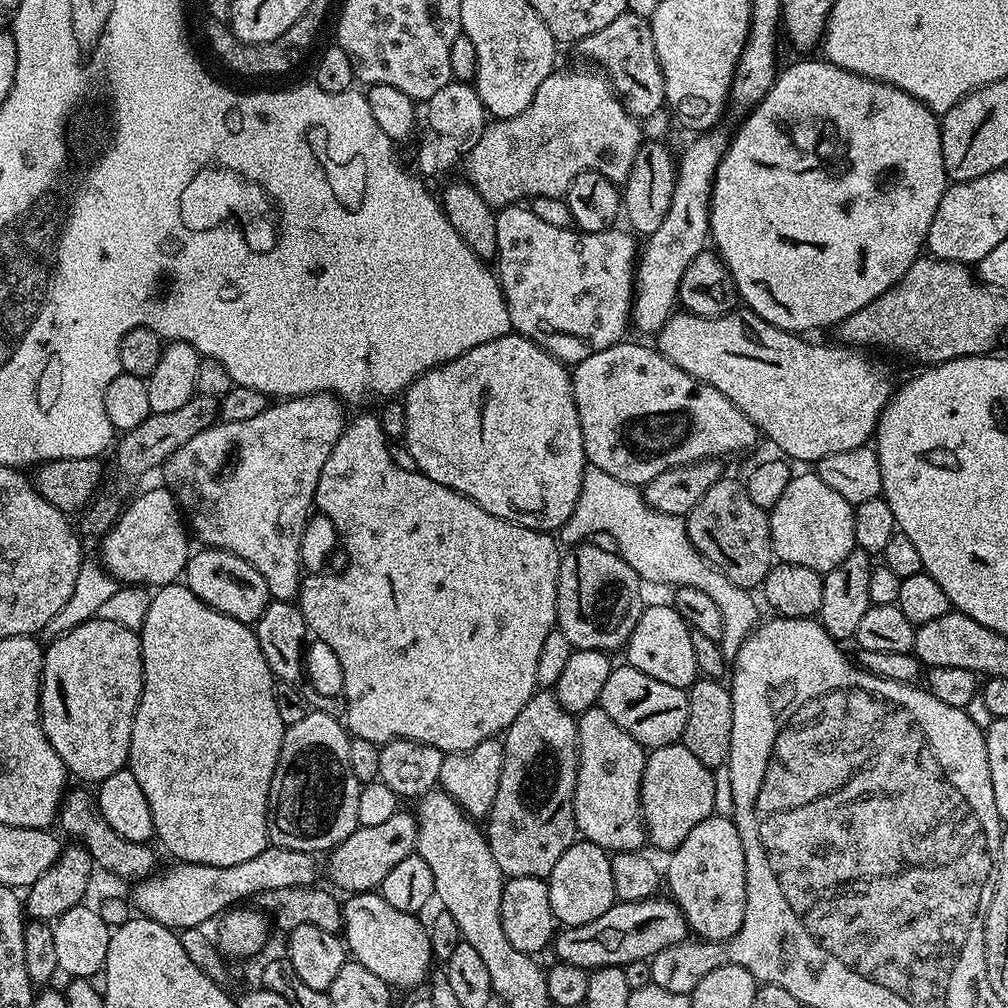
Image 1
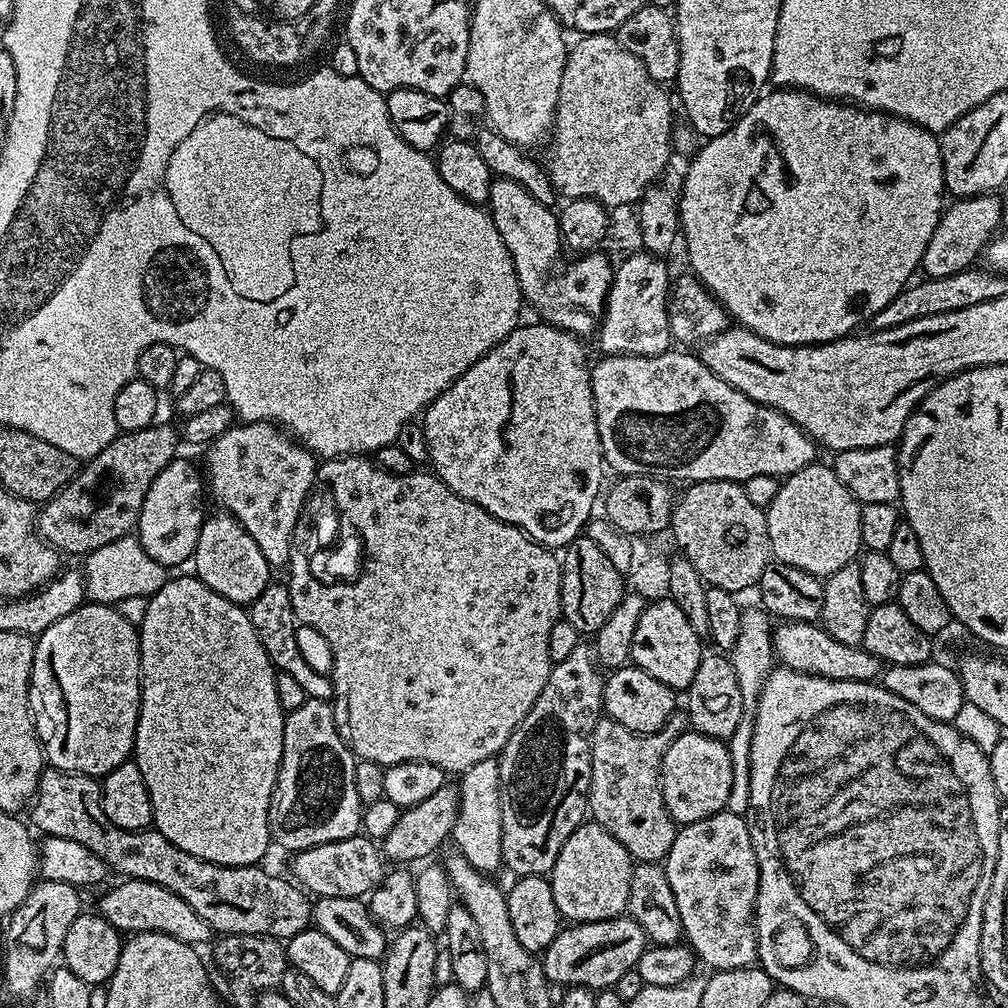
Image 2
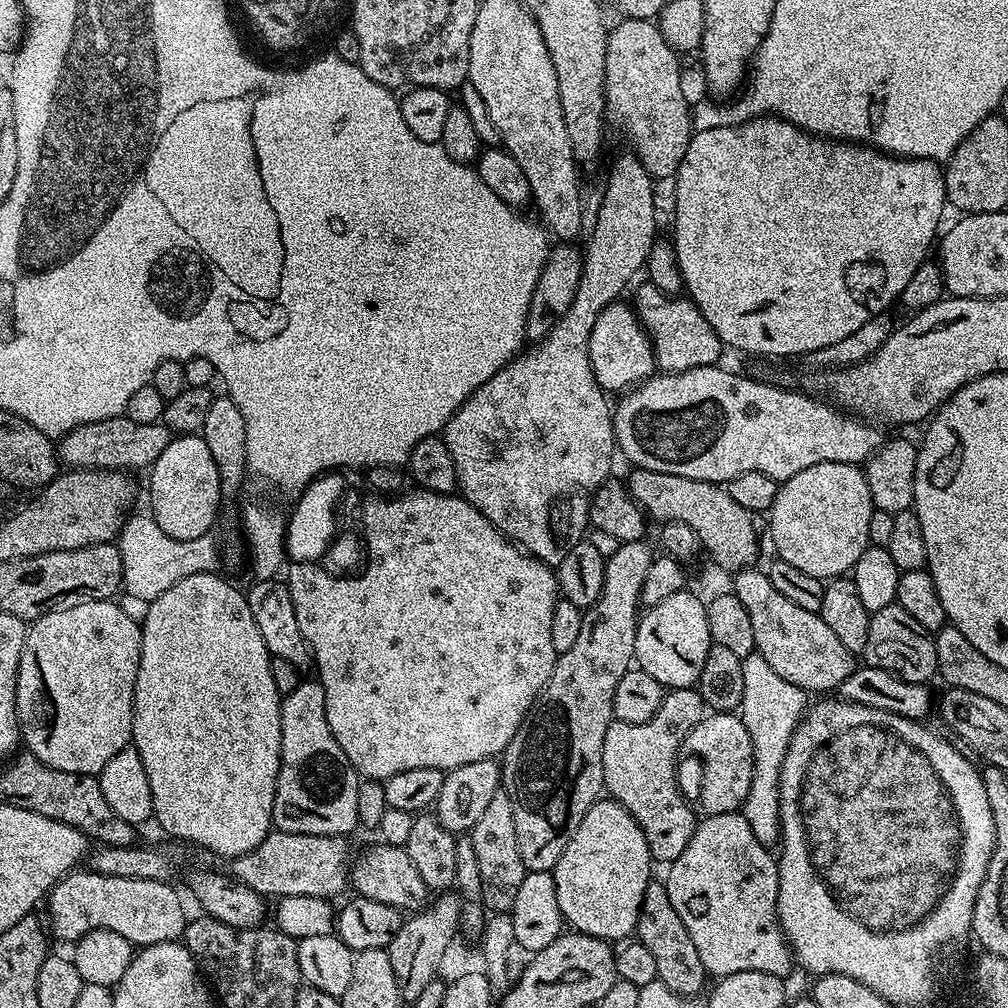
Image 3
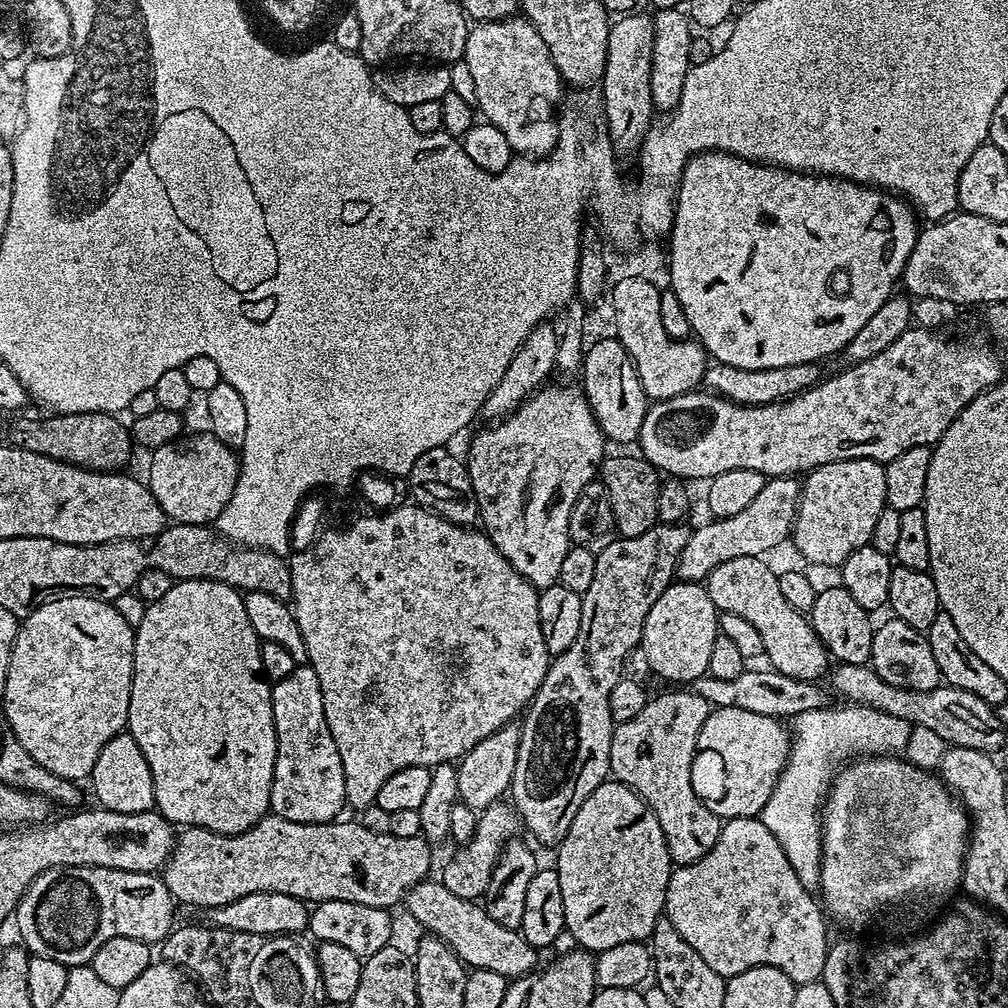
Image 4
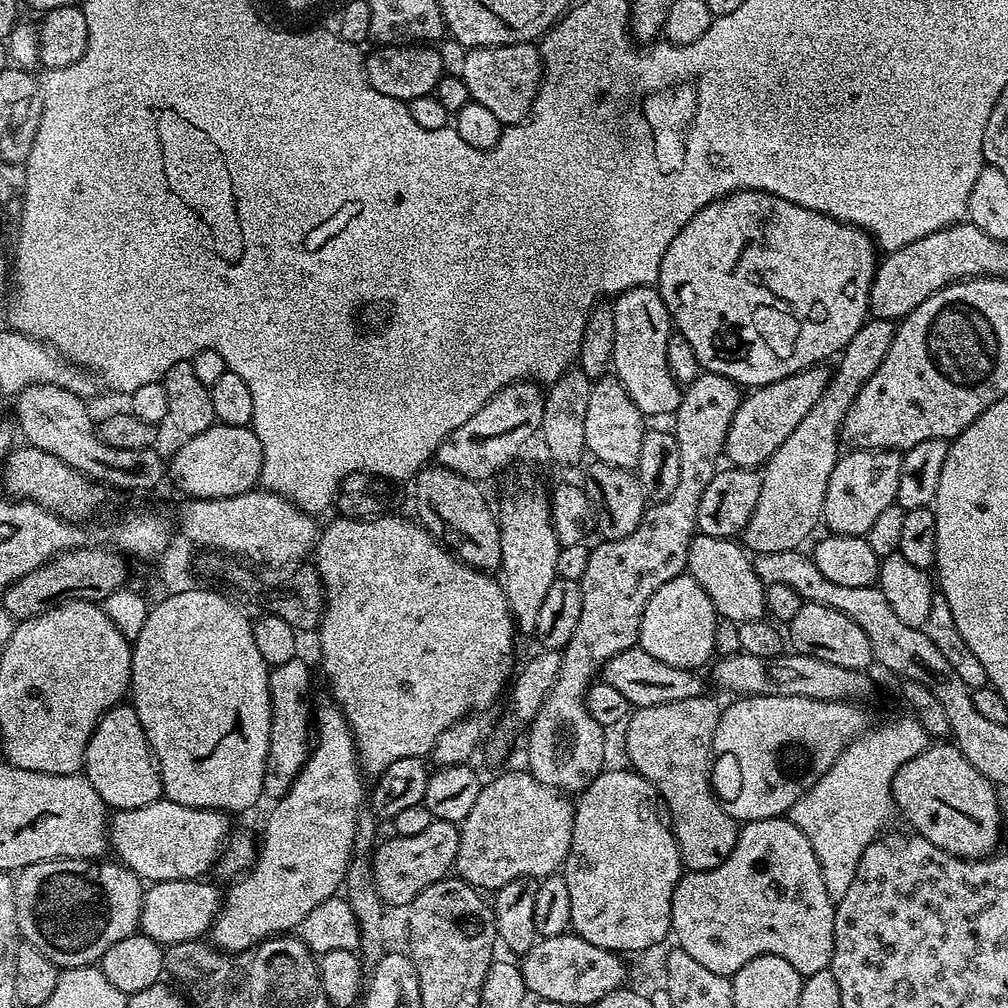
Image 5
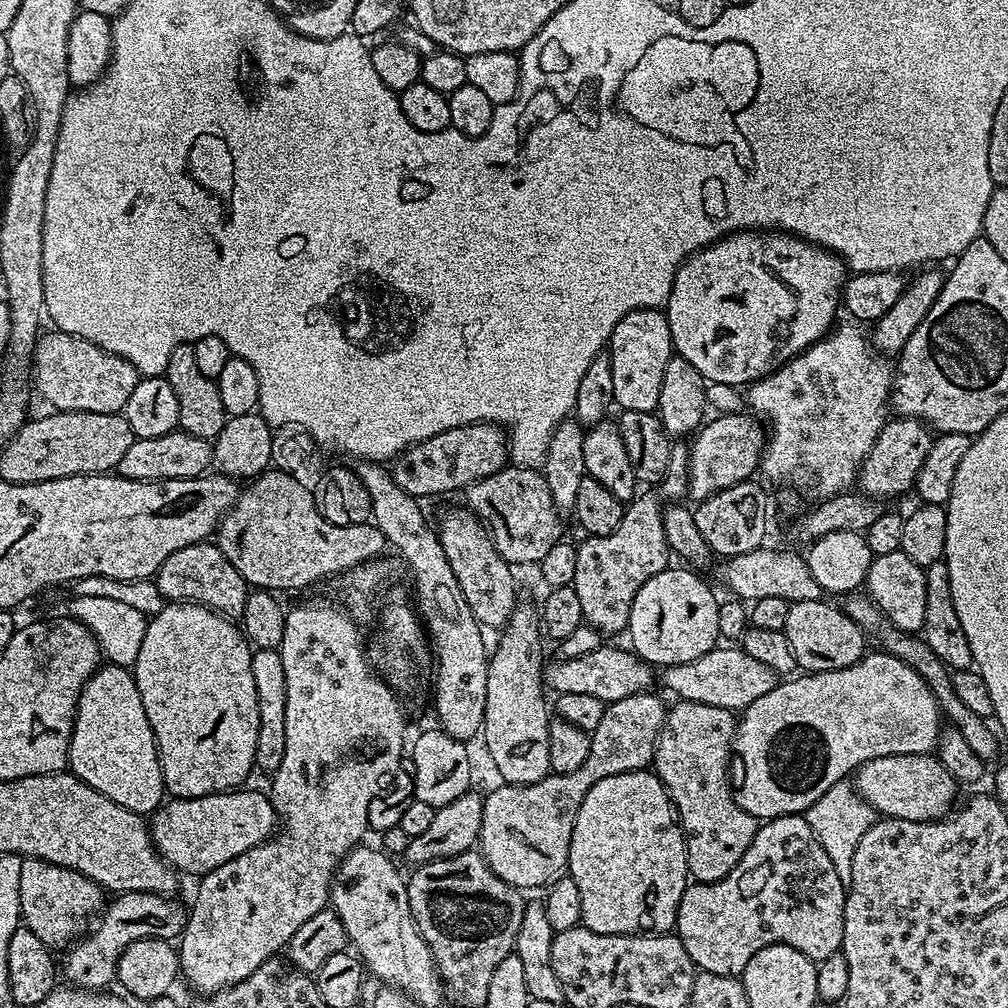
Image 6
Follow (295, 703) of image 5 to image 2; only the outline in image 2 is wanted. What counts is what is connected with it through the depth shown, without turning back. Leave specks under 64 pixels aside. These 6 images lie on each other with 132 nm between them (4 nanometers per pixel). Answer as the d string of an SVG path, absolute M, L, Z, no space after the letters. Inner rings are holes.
M309 698L284 718L284 749L276 788L268 811L273 841L293 853L357 835L362 828L362 803L355 785L357 757L336 727L332 704Z

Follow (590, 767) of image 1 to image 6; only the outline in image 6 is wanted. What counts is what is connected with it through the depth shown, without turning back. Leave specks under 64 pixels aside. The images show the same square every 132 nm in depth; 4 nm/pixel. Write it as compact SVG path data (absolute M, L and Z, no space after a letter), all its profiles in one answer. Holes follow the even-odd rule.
M680 700L667 709L664 726L656 742L654 771L678 813L678 823L684 829L684 845L688 851L688 874L697 884L713 884L726 878L726 874L738 866L750 842L754 842L758 827L758 821L746 814L746 810L742 810L742 806L738 806L732 797L730 761L737 723L733 709Z

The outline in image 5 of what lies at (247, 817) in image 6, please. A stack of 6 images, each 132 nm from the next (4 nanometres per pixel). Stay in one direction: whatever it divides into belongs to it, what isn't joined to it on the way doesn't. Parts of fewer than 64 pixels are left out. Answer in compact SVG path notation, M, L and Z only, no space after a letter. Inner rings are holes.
M161 798L150 802L150 806L138 806L134 810L117 811L108 825L108 838L111 851L116 851L115 859L128 868L141 881L158 880L199 880L204 871L211 869L224 850L230 835L229 817L223 812L215 812L209 808L191 808L178 802Z

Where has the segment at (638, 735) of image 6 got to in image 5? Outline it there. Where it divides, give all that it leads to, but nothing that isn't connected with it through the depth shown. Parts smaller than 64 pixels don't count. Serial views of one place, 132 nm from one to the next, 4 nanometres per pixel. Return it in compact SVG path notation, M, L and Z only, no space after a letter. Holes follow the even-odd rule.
M527 770L494 777L481 787L478 802L459 825L455 875L477 890L553 875L568 856L574 812L575 805L567 795L542 786Z

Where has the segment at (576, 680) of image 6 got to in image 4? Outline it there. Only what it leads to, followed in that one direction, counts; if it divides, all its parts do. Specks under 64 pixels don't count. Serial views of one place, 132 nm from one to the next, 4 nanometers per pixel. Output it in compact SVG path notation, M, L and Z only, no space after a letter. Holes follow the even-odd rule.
M749 667L742 674L738 674L738 678L714 678L705 674L692 681L690 688L702 698L706 698L709 706L750 710L750 714L766 714L777 718L791 718L803 712L829 707L830 692L827 687L819 688L819 683L795 680L781 672L764 668Z

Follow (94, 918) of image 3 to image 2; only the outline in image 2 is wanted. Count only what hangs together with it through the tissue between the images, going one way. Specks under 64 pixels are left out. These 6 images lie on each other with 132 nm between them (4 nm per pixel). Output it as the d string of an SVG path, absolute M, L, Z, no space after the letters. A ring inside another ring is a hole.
M125 879L114 887L100 902L99 913L124 934L160 932L178 938L193 946L201 946L214 938L212 928L194 913L193 907L165 887L150 882Z

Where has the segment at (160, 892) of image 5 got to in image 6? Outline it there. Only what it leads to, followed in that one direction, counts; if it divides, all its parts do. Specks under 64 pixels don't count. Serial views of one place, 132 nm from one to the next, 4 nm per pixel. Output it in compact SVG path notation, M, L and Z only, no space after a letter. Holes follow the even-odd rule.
M121 892L115 897L112 905L110 903L103 909L102 915L95 921L94 927L83 938L77 940L62 956L62 976L69 985L86 988L89 990L104 990L115 981L118 958L130 942L138 942L142 938L154 938L155 940L175 941L184 930L186 919L186 908L175 904L172 898L160 896L156 892Z

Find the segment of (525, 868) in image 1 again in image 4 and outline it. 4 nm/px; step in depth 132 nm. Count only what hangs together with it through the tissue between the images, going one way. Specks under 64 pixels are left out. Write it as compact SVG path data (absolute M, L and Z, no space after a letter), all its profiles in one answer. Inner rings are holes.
M657 522L650 530L646 530L646 534L638 534L637 536L626 536L623 538L609 539L604 549L596 552L596 565L594 566L594 582L590 582L590 590L586 590L582 595L582 626L578 630L578 638L574 638L574 643L570 645L570 650L566 650L562 655L555 657L548 665L548 673L542 682L542 686L536 691L536 697L533 698L531 704L528 705L522 716L520 724L520 741L518 742L518 763L514 766L514 778L512 779L512 787L510 789L510 800L516 809L516 815L528 827L528 832L540 844L552 844L558 846L562 842L562 838L566 834L566 830L570 830L570 822L574 822L574 814L578 814L578 810L582 806L582 802L586 802L586 798L590 798L590 794L594 794L594 790L598 790L598 786L609 779L610 773L610 742L612 741L612 715L610 714L610 690L614 690L614 686L618 686L618 682L625 675L624 663L628 660L628 655L632 651L641 647L644 638L644 627L646 626L646 614L650 614L650 606L654 606L654 602L658 602L661 594L668 589L669 584L673 583L674 577L677 575L680 567L680 555L682 550L686 550L686 542L688 541L689 529L683 523L679 524L662 524Z

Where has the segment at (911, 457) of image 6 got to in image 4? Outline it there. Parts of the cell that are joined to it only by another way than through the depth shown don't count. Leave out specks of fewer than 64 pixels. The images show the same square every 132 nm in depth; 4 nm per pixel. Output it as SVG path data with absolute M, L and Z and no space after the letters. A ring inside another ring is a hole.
M839 460L838 462L830 462L829 464L819 464L813 468L811 472L803 477L800 486L800 501L798 502L798 510L796 511L796 521L792 523L791 543L796 543L796 548L809 560L812 564L821 564L824 568L835 569L843 564L846 558L850 558L850 554L854 554L854 550L858 550L862 546L872 543L872 535L874 534L874 526L878 523L878 514L882 514L882 510L886 507L888 499L886 498L886 474L884 473L884 464L879 460Z

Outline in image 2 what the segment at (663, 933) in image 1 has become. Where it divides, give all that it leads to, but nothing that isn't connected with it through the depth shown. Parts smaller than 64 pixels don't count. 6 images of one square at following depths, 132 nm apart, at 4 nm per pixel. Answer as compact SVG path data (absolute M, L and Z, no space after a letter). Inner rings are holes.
M625 914L612 920L598 922L576 922L561 927L560 933L542 953L544 973L549 985L586 986L593 990L608 990L616 985L622 974L633 971L644 949L650 944L648 935Z

